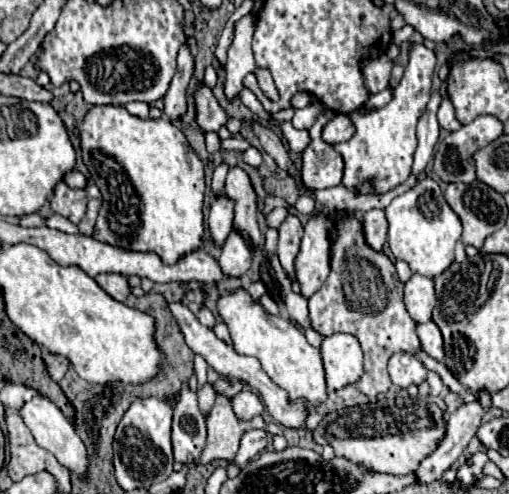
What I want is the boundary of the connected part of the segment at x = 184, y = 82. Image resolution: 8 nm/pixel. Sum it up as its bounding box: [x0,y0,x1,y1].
[165,44,195,120]

